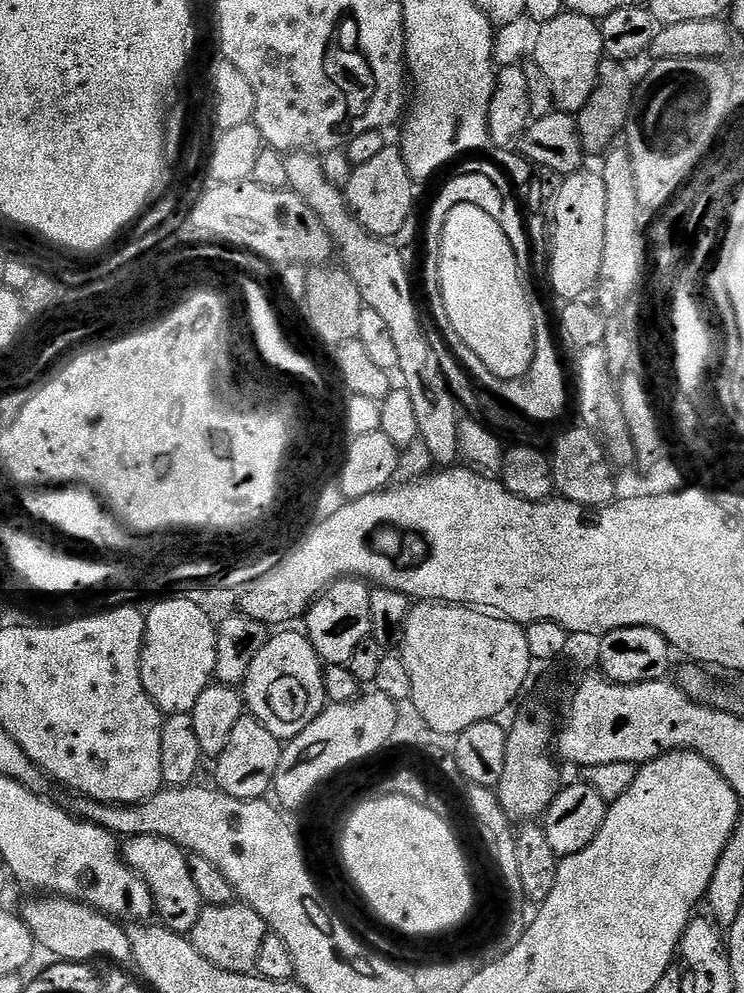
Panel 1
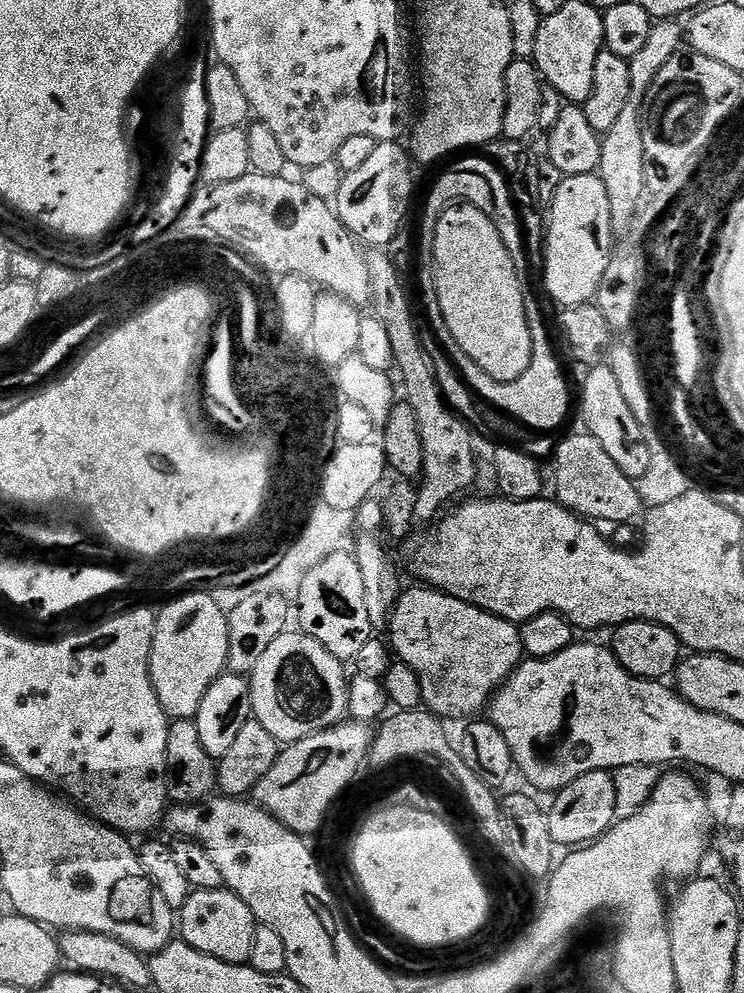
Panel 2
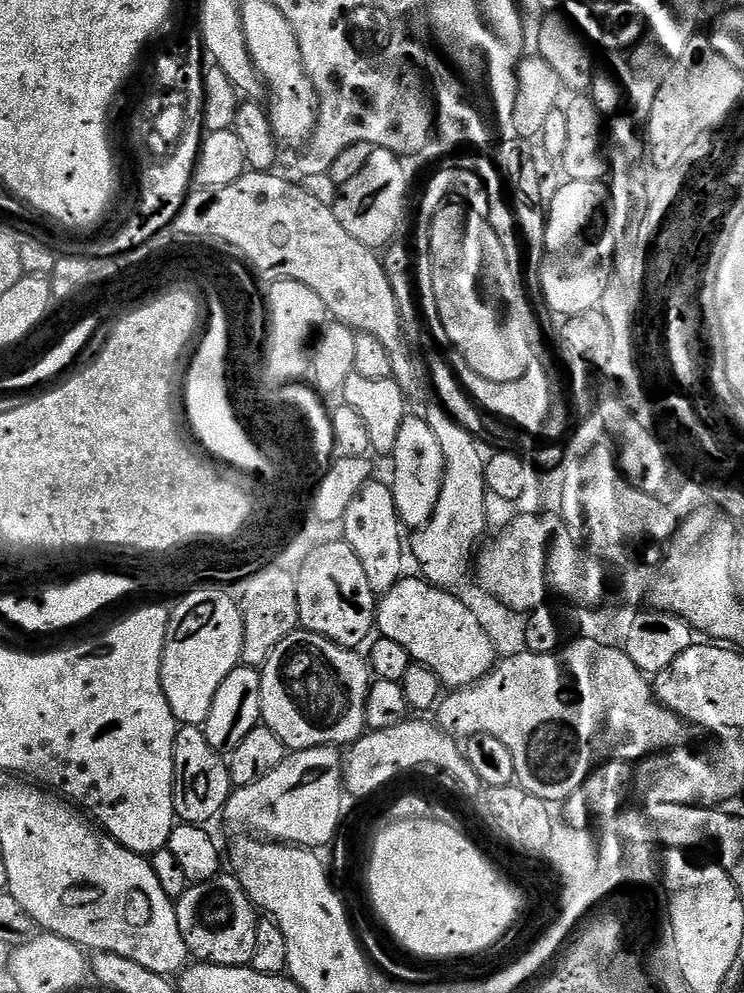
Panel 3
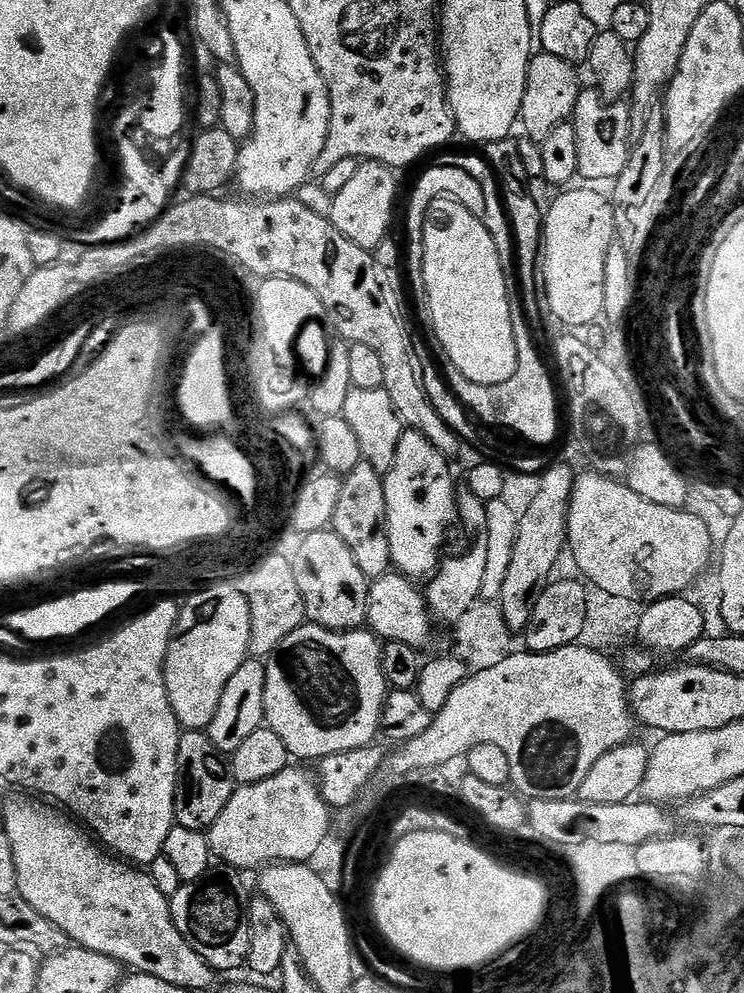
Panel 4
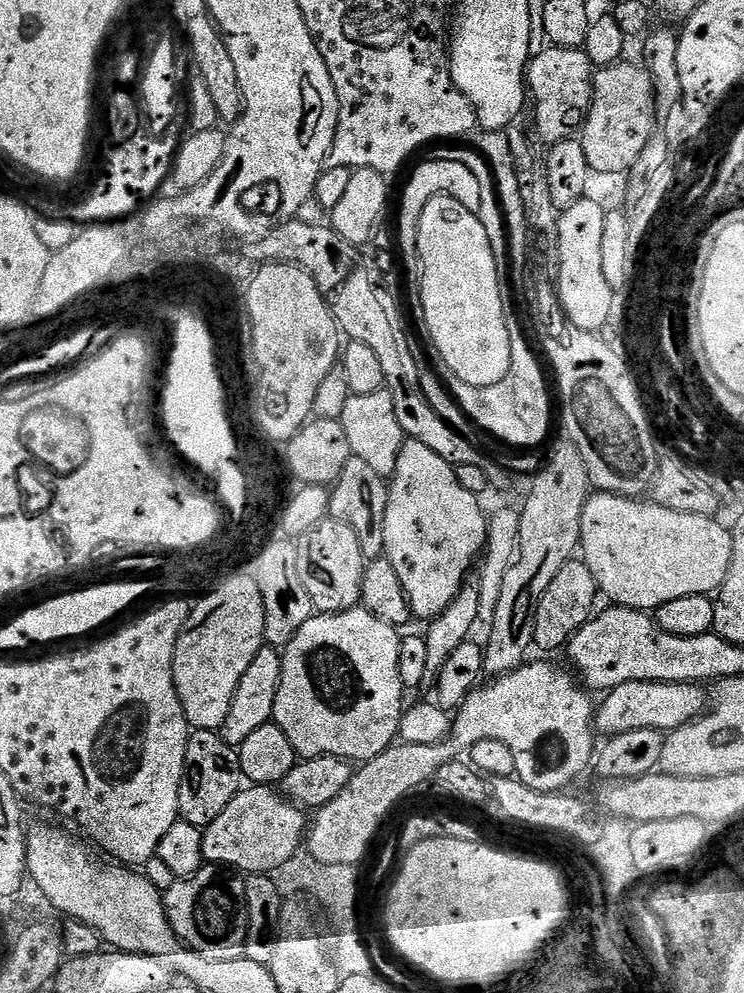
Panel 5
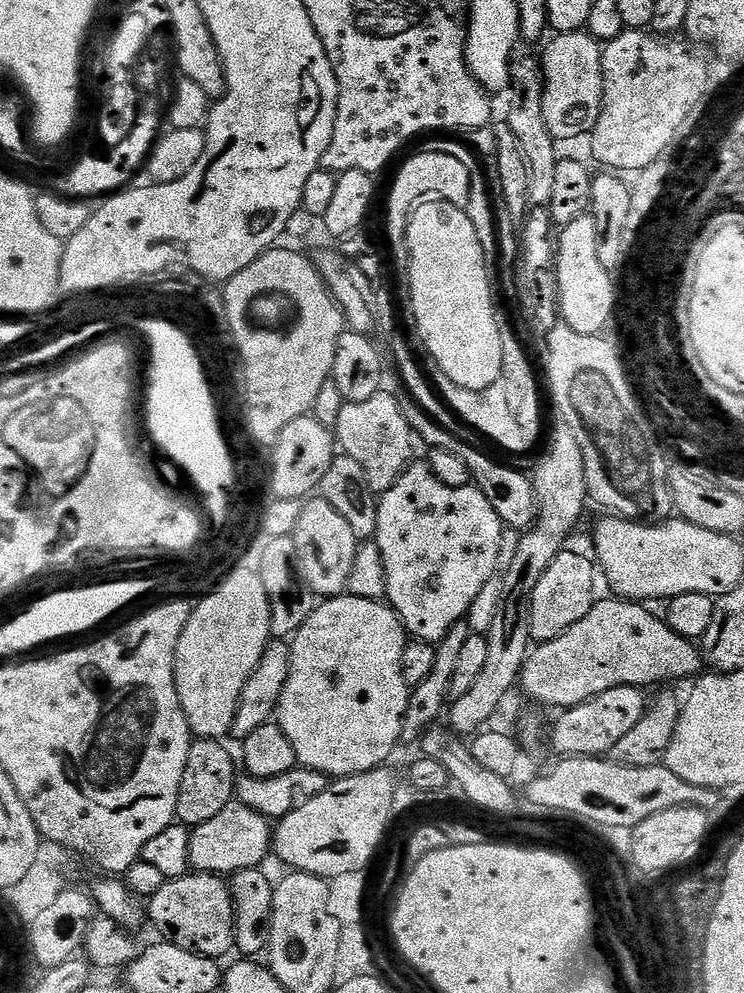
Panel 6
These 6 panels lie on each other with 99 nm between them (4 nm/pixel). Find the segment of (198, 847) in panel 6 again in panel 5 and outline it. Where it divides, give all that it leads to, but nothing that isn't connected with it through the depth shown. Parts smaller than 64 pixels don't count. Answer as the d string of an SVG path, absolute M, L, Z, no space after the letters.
M248 786L241 790L237 796L203 829L204 841L202 850L205 861L212 866L231 868L240 874L272 874L275 868L283 864L291 865L297 859L296 851L301 851L306 840L306 816L295 804L289 804L279 791L268 786Z

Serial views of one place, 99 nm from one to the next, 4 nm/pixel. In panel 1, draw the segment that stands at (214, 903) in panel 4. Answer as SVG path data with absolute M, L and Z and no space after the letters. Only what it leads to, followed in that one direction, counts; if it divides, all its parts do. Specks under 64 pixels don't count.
M243 902L210 904L201 907L198 922L194 922L190 939L194 950L214 966L239 976L256 972L258 949L269 935L268 924L250 905Z

